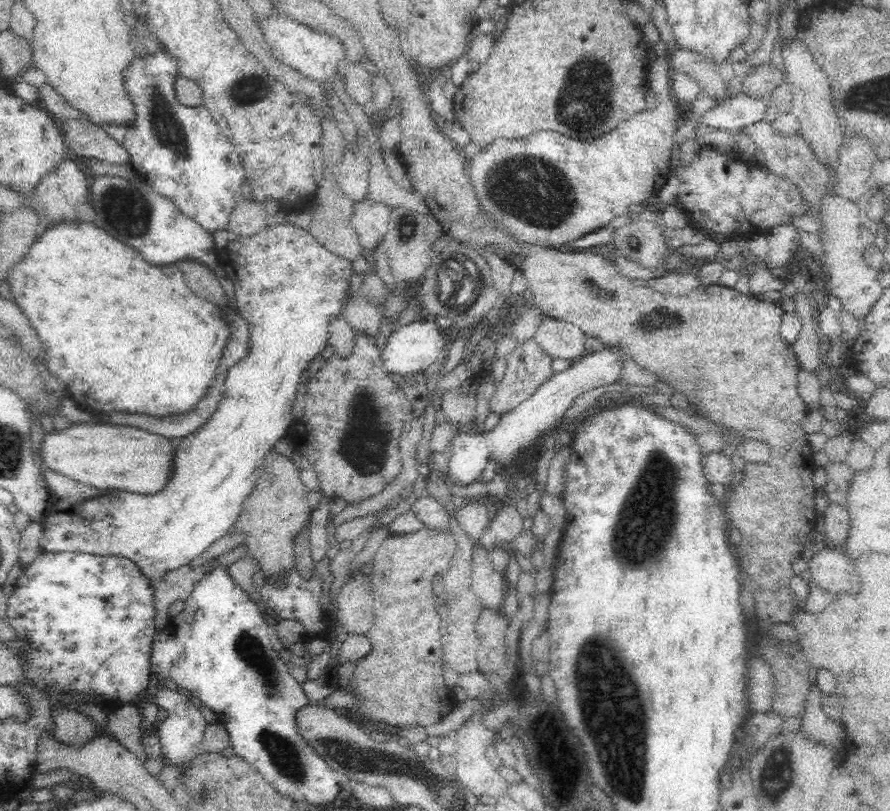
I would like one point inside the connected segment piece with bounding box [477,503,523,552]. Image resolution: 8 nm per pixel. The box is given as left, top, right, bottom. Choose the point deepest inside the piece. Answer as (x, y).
(506, 524)

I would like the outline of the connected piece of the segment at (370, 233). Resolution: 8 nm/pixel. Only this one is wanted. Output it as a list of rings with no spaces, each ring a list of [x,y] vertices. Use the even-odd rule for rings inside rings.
[[[367,194],[352,206],[350,224],[358,233],[359,244],[366,251],[373,251],[387,232],[392,206],[374,202]]]

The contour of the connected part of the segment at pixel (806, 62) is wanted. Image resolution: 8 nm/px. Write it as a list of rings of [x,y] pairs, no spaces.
[[[794,34],[792,38],[782,40],[782,52],[780,53],[782,53],[782,61],[784,61],[786,80],[793,95],[791,113],[795,114],[801,122],[800,133],[806,142],[812,146],[814,154],[826,166],[836,166],[836,160],[838,160],[836,152],[840,148],[842,130],[840,130],[840,119],[833,103],[831,79],[814,60],[812,53],[797,37],[797,34]]]

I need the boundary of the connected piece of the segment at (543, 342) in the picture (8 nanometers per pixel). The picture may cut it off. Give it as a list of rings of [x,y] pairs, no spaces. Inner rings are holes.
[[[545,315],[534,334],[534,340],[551,357],[578,360],[584,354],[587,333],[580,327]]]

